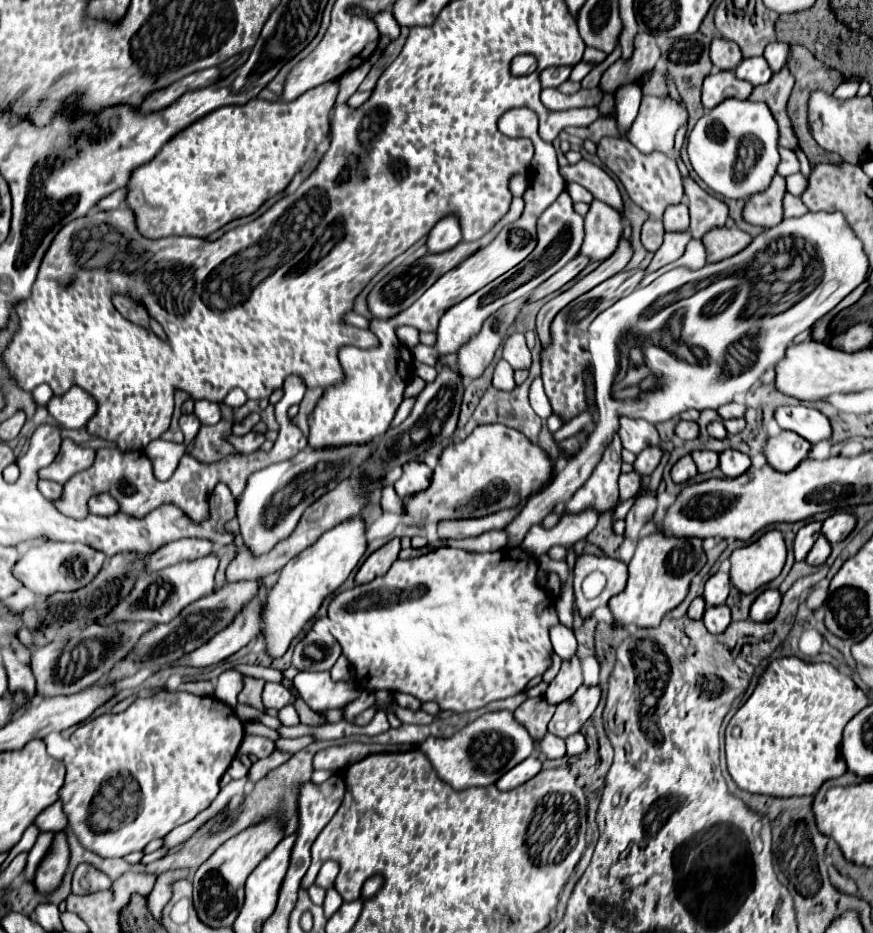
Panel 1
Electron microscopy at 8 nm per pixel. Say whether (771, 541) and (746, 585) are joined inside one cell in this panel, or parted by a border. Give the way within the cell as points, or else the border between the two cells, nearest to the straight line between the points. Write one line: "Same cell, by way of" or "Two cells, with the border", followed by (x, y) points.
Same cell, by way of (757, 563)

